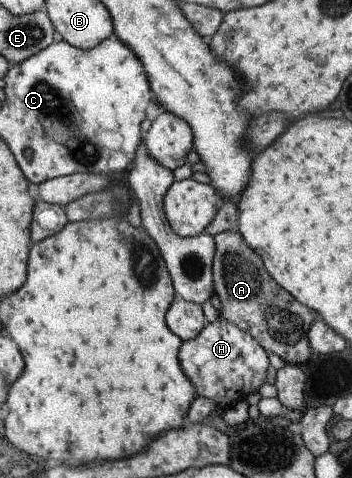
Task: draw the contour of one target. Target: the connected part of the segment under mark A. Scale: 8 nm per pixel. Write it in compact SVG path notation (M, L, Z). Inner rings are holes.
M238 231L222 232L213 238L213 284L221 303L220 317L250 334L268 353L276 353L286 364L306 363L313 353L307 335L319 313L300 303L271 278L262 258Z

